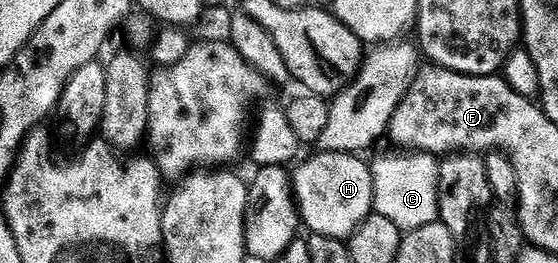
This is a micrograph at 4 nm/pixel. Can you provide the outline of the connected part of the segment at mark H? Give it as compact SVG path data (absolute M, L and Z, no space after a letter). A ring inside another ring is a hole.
M318 151L317 156L310 158L306 164L304 162L298 163L296 165L297 173L294 171L291 176L291 183L293 185L293 190L295 193L295 199L297 202L297 210L301 218L301 223L308 231L314 236L326 236L327 238L335 238L336 240L348 241L349 237L356 232L357 227L363 223L365 219L369 216L374 215L374 203L373 203L373 173L371 171L370 165L368 163L364 164L362 157L357 154L350 154L347 152L322 152Z

